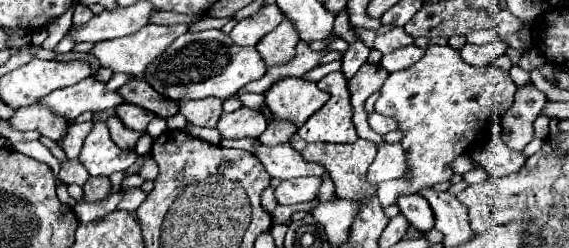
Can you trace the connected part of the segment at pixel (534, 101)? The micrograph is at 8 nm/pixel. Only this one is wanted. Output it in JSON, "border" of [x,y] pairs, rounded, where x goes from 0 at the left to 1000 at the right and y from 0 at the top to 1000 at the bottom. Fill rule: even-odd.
{"border":[[[921,339],[907,363],[903,427],[882,476],[882,565],[893,597],[917,613],[921,589],[938,556],[938,484],[960,419],[960,387],[942,363],[938,339]]]}

